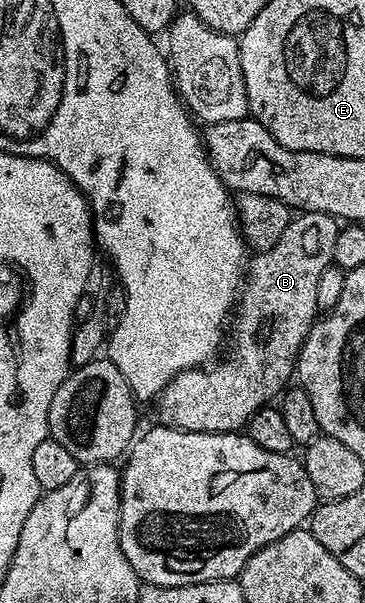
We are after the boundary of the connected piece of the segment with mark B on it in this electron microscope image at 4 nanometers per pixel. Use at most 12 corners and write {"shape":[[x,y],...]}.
{"shape":[[295,215],[249,261],[223,364],[176,374],[159,425],[238,432],[291,383],[339,221]]}

